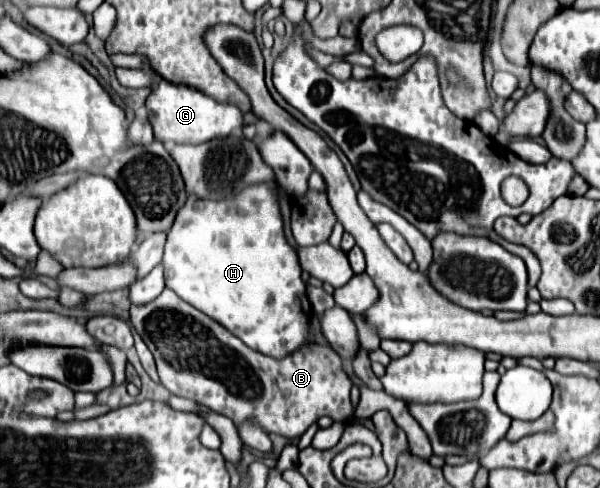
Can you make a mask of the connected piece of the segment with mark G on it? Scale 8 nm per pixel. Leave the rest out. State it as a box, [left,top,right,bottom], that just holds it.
[147,80,243,144]

